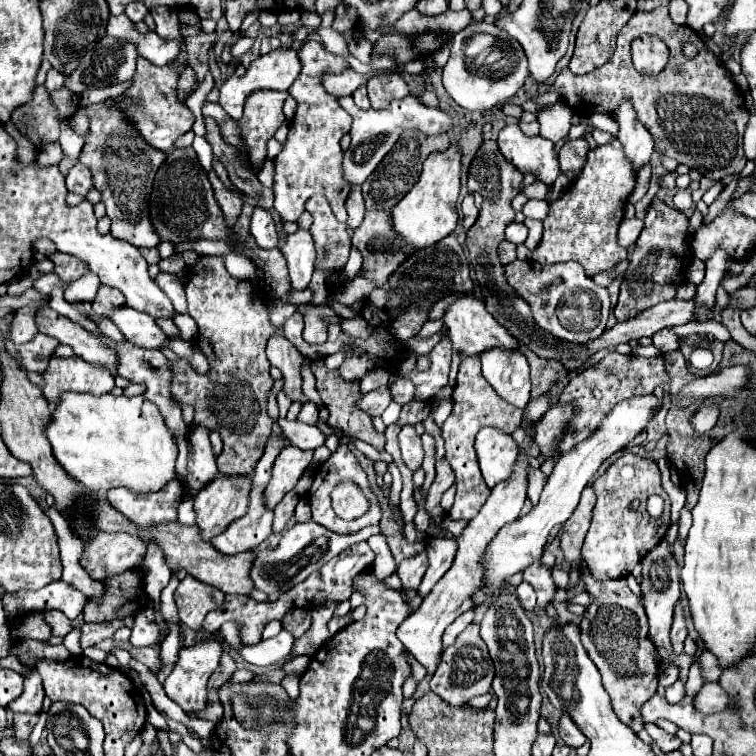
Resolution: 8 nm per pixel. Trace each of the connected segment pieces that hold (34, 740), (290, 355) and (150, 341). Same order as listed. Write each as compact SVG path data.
M42 712L40 714L40 719L38 723L35 725L30 737L29 737L29 742L30 742L30 747L33 749L36 744L38 743L40 736L42 734L43 729L45 728L46 725L46 712Z
M278 333L270 337L266 355L268 355L268 361L282 371L282 381L284 381L282 393L290 397L292 401L304 403L306 397L302 393L302 377L300 377L302 355L300 351L288 339L284 339L282 333Z
M120 305L110 311L110 319L124 333L124 337L134 341L134 345L138 347L162 349L166 345L166 335L148 313L136 311L128 305Z

